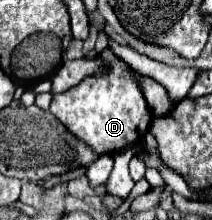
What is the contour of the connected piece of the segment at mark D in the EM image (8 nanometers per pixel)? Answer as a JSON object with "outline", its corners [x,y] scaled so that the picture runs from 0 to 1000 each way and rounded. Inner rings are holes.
{"outline":[[[519,218],[481,227],[472,264],[500,300],[491,327],[396,355],[377,382],[292,427],[255,427],[236,473],[236,509],[462,709],[670,655],[717,555],[717,509],[679,464],[679,418],[660,400],[660,336],[566,273]]]}

